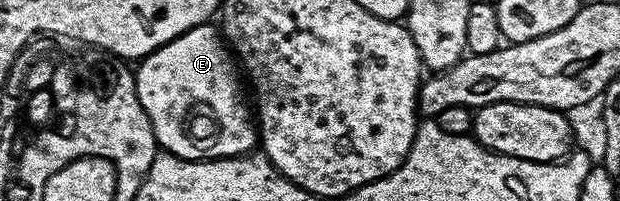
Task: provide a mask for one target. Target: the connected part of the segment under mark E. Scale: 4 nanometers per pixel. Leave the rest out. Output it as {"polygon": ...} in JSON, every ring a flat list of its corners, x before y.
{"polygon":[[212,24,195,26,186,31,182,36,178,36,173,42,167,42,165,46,160,46,153,54,149,54,147,58,139,63,140,67,135,67,136,76,136,95,142,104,142,108,146,112,146,116,152,125,152,131,156,137,157,147,161,151,173,154,179,158,184,158,187,162,207,162,209,158,238,158,247,155,249,151,257,145,258,142,258,126,254,121,253,115,250,113,250,106,244,103,244,98,240,95,240,82,242,86,242,78,232,71,232,62,234,66,234,58,230,53,229,47,226,45,221,31,212,27]]}

